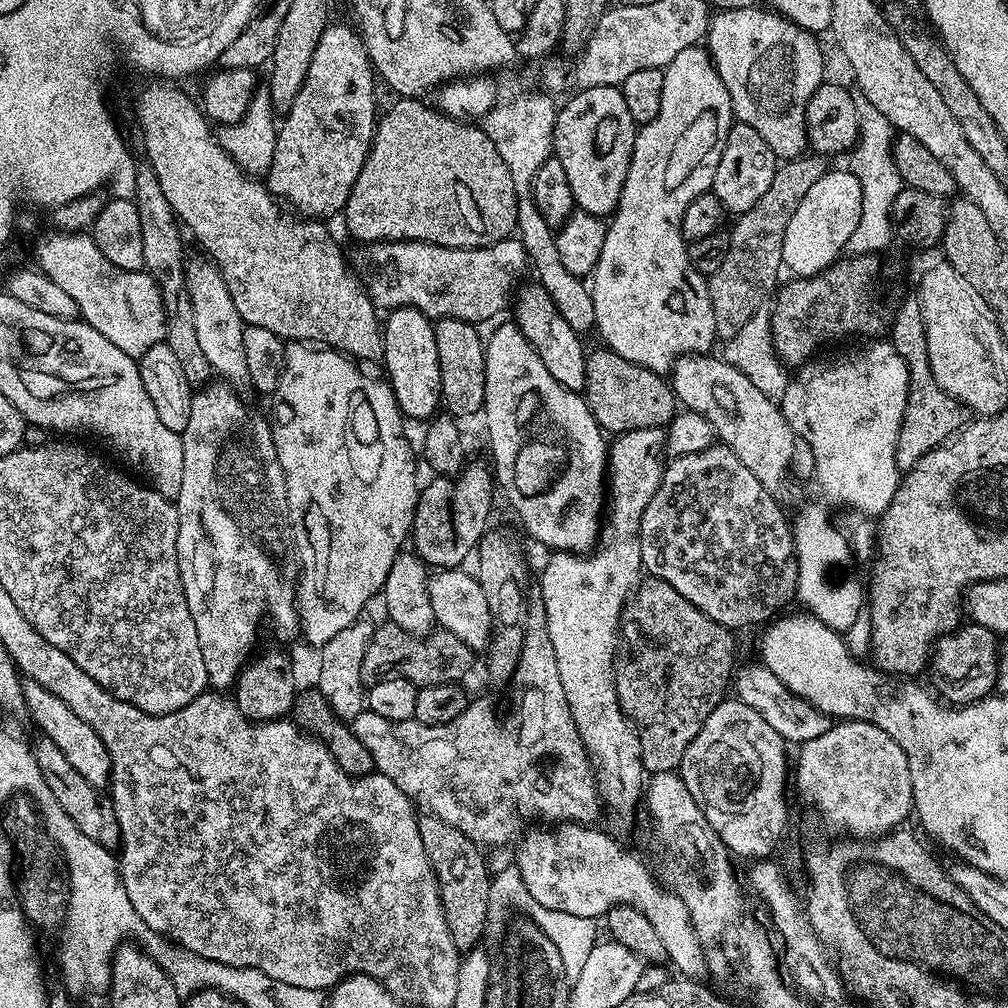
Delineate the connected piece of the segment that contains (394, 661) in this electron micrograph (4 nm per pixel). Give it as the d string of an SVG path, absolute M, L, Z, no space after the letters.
M391 622L376 624L374 638L370 638L370 646L366 646L366 655L362 657L362 682L366 686L376 684L379 680L387 680L390 676L401 675L406 669L410 683L417 689L435 684L460 684L472 672L472 656L474 650L454 634L443 630L433 631L431 634L415 636L402 626Z

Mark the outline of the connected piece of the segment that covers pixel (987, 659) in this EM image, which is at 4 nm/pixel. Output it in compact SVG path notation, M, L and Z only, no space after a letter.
M963 623L955 632L947 632L941 636L932 647L931 687L937 697L943 698L952 706L963 706L972 704L976 700L985 700L986 697L993 695L996 688L997 659L997 633L981 624Z

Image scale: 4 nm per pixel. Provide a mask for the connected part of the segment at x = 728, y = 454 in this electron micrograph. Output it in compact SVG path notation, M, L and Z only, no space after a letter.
M713 446L698 454L675 457L664 469L664 477L658 486L658 494L650 498L650 506L646 506L646 514L642 514L640 553L643 571L649 577L662 582L670 582L670 586L674 586L674 590L678 590L678 594L682 594L686 602L694 602L694 606L698 606L702 614L714 618L714 622L727 628L739 630L739 628L748 628L751 624L763 625L771 621L773 617L787 609L784 607L788 603L796 600L796 587L798 586L798 562L796 561L796 542L792 538L792 526L789 517L784 517L783 510L776 505L776 499L773 493L764 489L762 482L758 482L758 478L754 478L754 474L750 474L750 470L746 470L746 466L742 466L742 462L738 462L738 454L734 454L726 447Z

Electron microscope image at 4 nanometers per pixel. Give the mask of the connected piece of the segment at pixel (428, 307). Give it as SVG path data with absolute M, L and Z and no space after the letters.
M516 238L485 248L447 248L417 240L381 240L367 248L368 260L380 275L366 288L377 309L417 308L429 318L449 316L477 326L483 325L483 320L495 321L507 304L509 307L516 280L523 281L524 271L530 268L526 250Z

